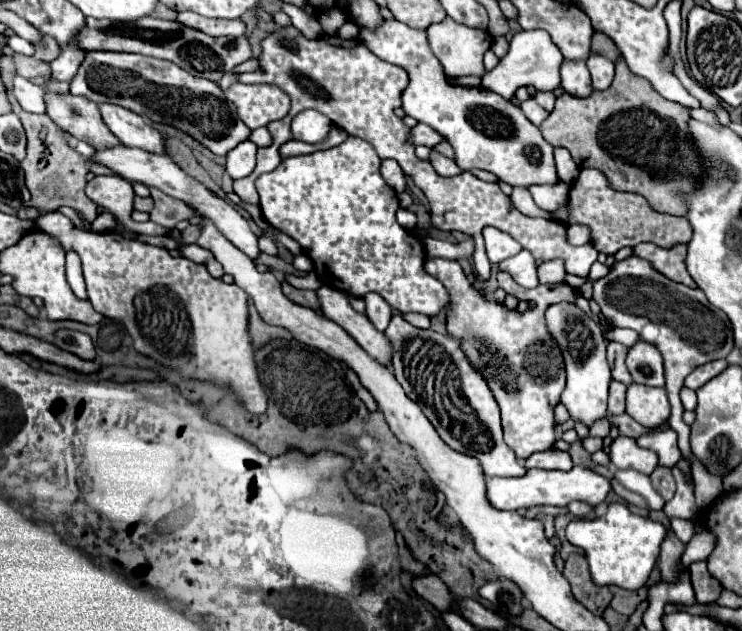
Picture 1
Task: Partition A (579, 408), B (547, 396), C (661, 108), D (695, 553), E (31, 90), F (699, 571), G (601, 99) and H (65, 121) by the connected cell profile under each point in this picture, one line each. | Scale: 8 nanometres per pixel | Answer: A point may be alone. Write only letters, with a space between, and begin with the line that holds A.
A
B
C G
D
E
F
H

